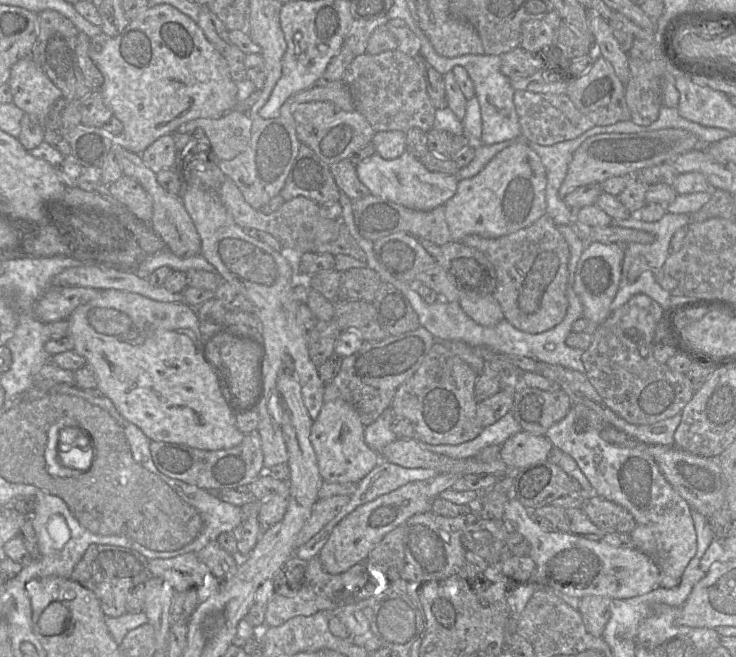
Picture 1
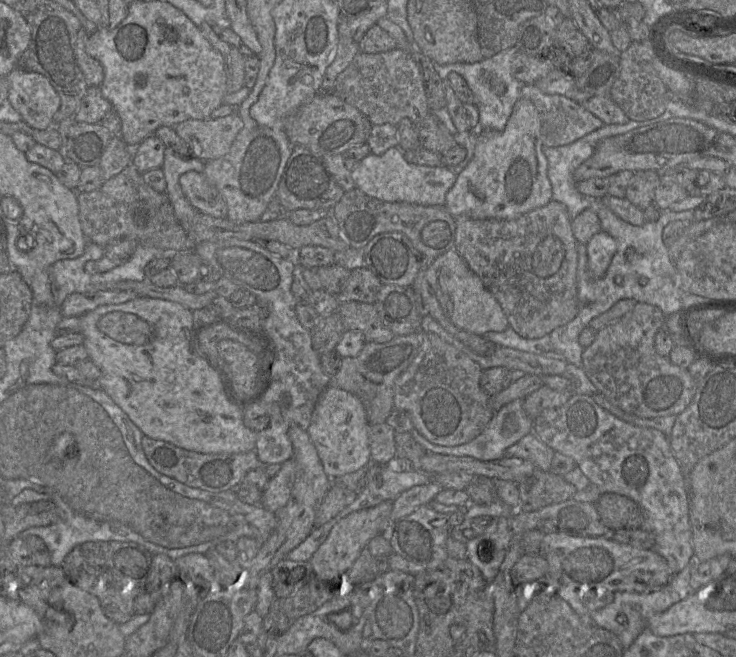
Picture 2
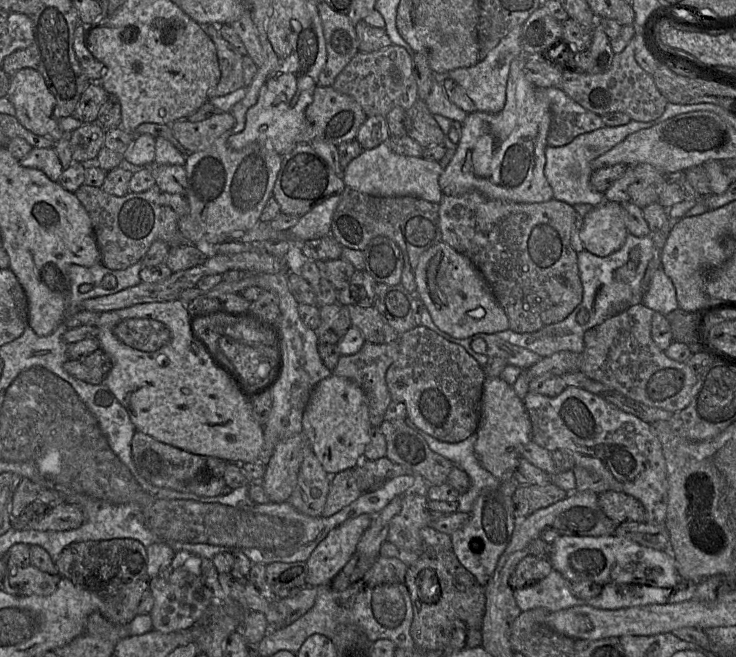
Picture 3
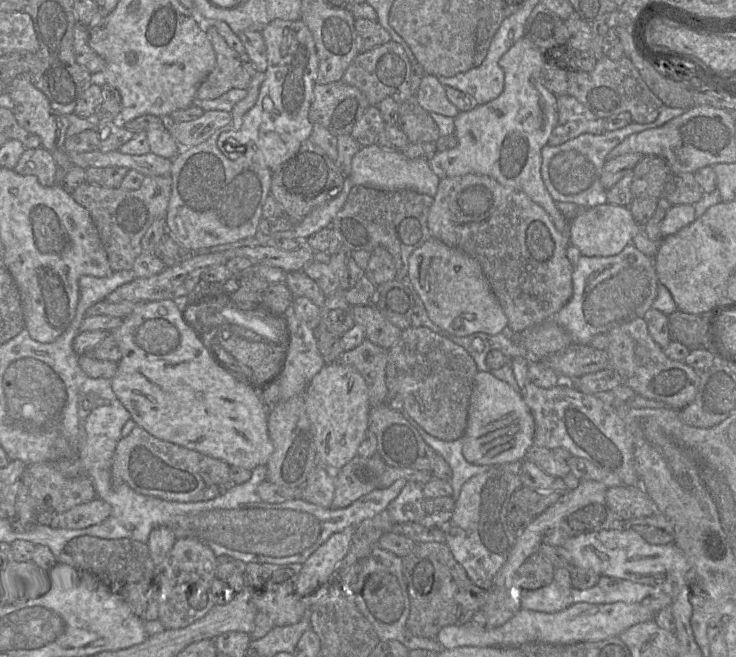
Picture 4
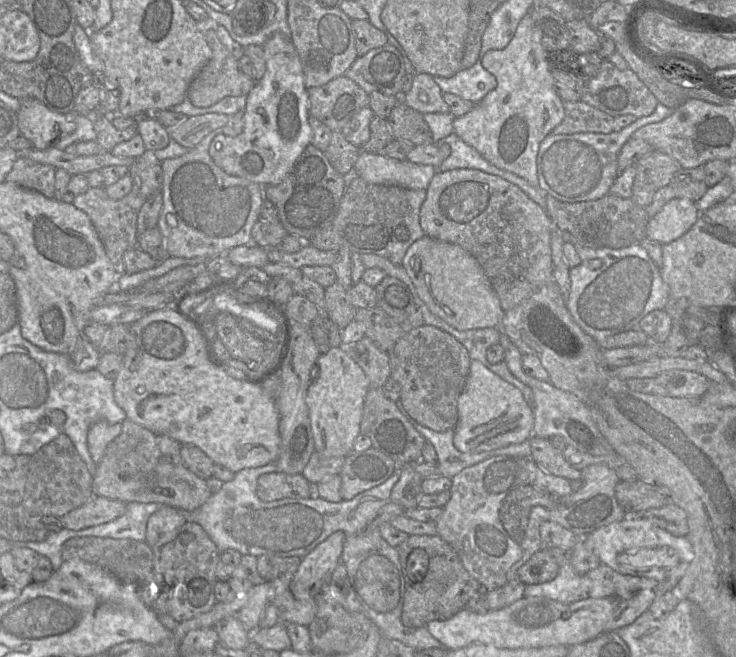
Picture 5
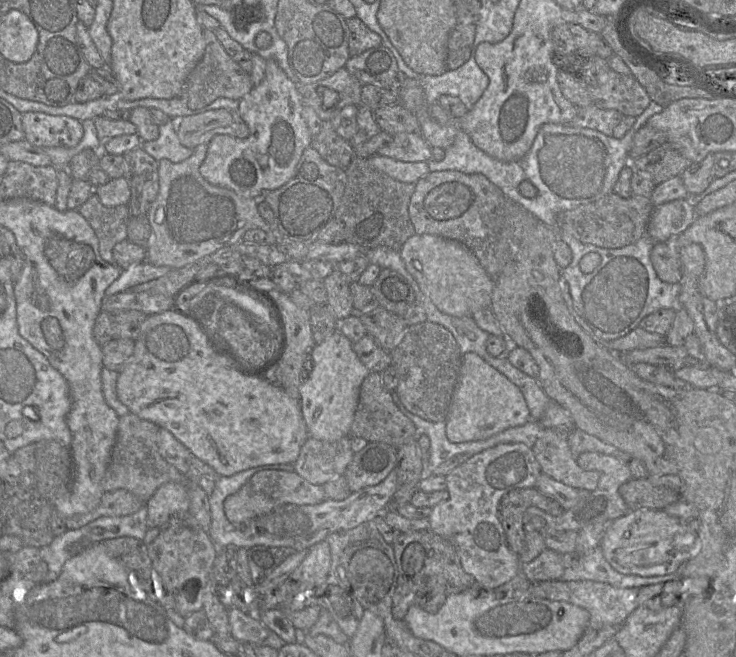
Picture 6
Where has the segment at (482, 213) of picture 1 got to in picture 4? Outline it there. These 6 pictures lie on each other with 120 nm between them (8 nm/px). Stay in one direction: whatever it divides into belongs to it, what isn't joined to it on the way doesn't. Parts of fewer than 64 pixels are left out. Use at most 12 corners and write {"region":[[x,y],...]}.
{"region":[[520,38],[504,89],[454,118],[439,179],[480,174],[519,190],[568,237],[542,176],[558,122],[542,50]]}

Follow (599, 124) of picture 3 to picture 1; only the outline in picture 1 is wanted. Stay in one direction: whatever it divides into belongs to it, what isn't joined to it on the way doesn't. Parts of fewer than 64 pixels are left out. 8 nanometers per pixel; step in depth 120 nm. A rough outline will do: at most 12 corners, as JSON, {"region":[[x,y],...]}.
{"region":[[518,90],[522,137],[542,146],[596,126],[566,93]]}

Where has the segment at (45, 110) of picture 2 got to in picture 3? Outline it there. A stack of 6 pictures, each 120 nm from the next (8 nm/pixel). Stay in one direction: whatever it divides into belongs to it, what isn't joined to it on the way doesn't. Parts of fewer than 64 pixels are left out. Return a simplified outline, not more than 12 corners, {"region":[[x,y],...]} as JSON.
{"region":[[37,70],[11,76],[7,97],[27,130],[64,136],[55,97]]}

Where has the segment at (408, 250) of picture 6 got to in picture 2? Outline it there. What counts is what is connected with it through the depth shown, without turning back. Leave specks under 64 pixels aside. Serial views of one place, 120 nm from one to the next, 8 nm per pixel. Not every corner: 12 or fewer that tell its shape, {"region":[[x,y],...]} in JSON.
{"region":[[456,250],[425,278],[458,328],[509,326],[501,305]]}

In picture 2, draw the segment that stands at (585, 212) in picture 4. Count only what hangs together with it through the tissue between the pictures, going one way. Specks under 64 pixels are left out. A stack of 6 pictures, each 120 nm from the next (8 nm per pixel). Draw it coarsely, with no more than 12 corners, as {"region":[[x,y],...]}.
{"region":[[604,231],[586,244],[591,279],[604,277],[617,251]]}

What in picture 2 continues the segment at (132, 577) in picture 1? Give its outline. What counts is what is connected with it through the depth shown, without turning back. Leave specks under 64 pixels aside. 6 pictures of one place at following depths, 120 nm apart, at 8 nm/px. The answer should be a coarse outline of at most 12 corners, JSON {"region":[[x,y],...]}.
{"region":[[131,541],[75,546],[61,568],[123,624],[151,552]]}

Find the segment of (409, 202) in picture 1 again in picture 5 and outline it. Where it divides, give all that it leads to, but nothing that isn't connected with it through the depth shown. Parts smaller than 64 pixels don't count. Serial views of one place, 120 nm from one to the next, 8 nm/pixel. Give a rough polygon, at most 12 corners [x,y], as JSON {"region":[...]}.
{"region":[[368,151],[354,169],[369,183],[425,191],[437,172]]}

